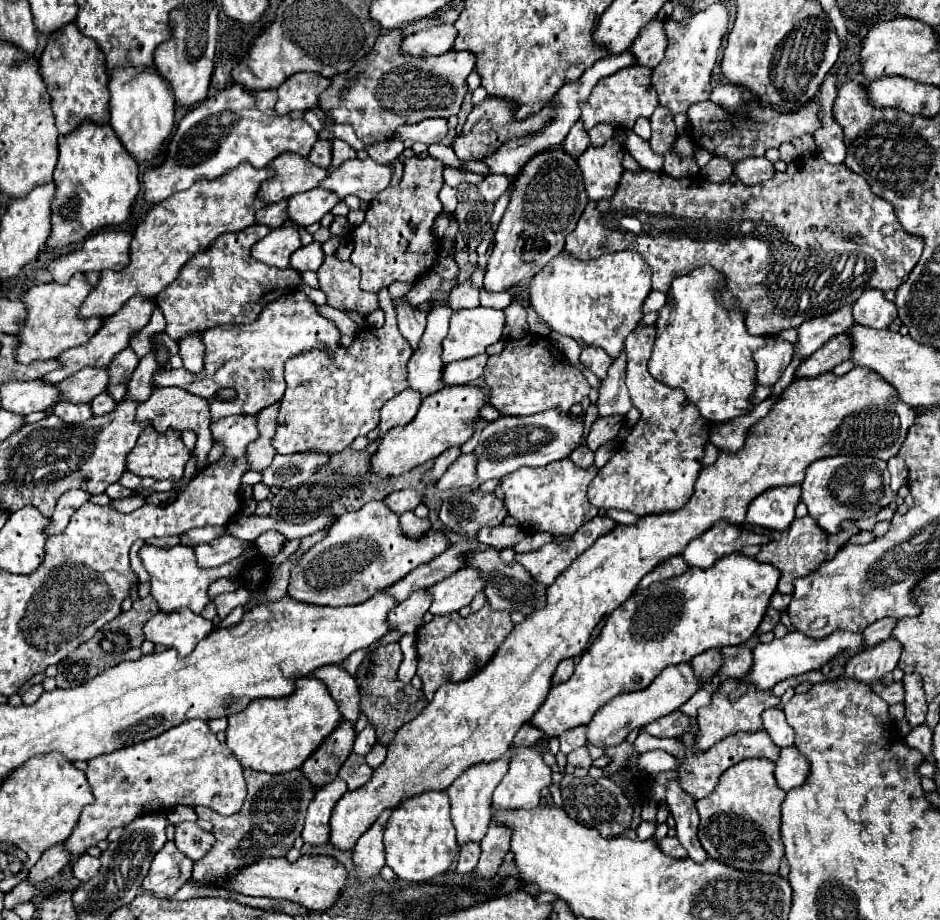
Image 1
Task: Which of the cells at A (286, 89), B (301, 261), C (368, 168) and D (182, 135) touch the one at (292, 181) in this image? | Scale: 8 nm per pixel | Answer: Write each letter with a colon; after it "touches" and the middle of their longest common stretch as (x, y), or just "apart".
A: apart
B: apart
C: touches (325, 177)
D: touches (286, 152)

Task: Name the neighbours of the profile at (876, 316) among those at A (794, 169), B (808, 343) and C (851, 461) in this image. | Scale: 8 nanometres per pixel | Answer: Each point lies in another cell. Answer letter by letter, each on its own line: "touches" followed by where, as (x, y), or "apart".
A: touches (869, 289)
B: touches (852, 313)
C: apart

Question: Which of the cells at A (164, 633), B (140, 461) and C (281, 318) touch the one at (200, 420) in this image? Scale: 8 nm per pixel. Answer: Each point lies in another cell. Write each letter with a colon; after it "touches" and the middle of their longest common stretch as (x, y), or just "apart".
A: apart
B: touches (165, 431)
C: touches (185, 390)

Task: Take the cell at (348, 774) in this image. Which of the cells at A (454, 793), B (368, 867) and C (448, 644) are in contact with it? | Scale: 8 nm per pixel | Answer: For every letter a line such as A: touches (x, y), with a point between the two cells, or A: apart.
A: apart
B: apart
C: apart

